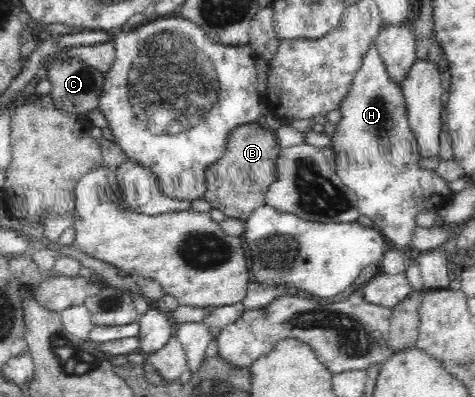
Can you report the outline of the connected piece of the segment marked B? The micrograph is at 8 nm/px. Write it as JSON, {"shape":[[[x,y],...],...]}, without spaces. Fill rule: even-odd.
{"shape":[[[256,121],[232,130],[224,148],[222,157],[207,171],[208,191],[201,199],[206,200],[212,209],[222,212],[224,217],[245,222],[258,207],[267,205],[267,192],[277,179],[276,159],[281,147],[275,130]]]}

